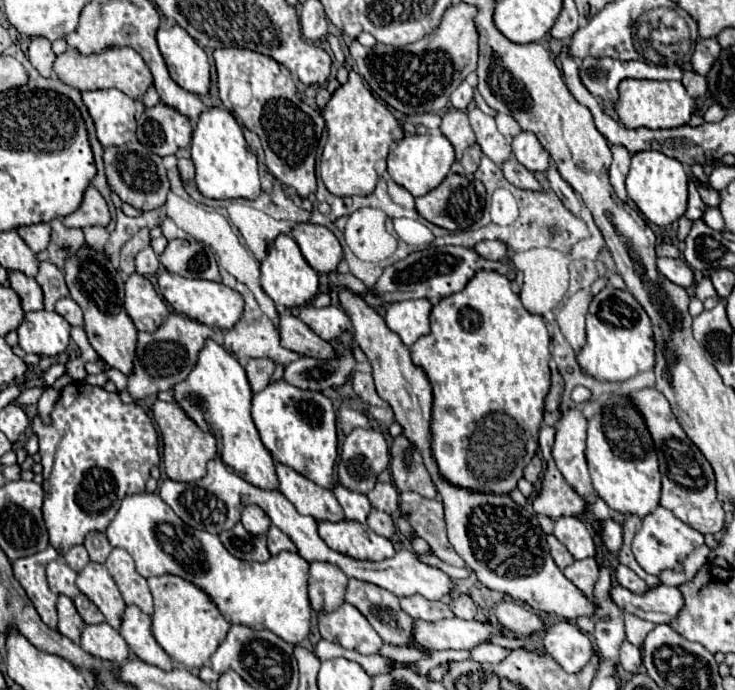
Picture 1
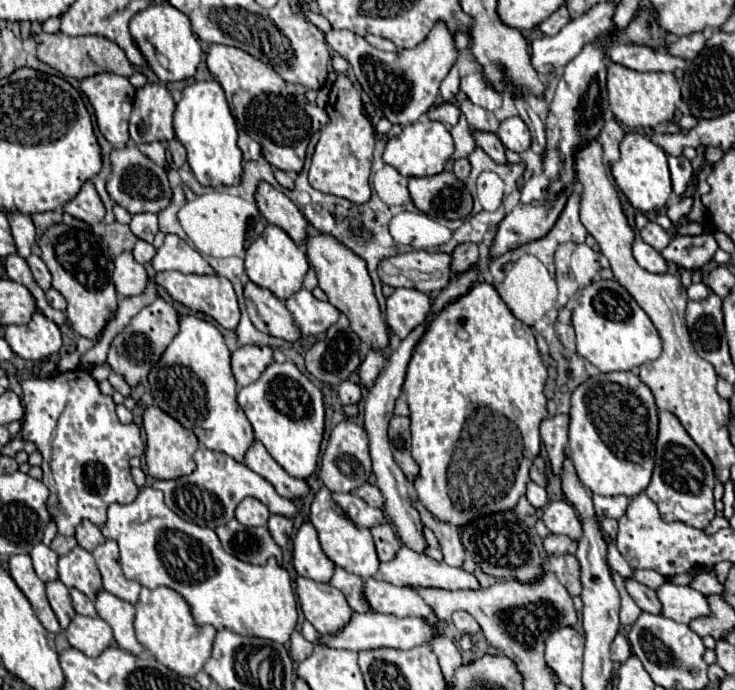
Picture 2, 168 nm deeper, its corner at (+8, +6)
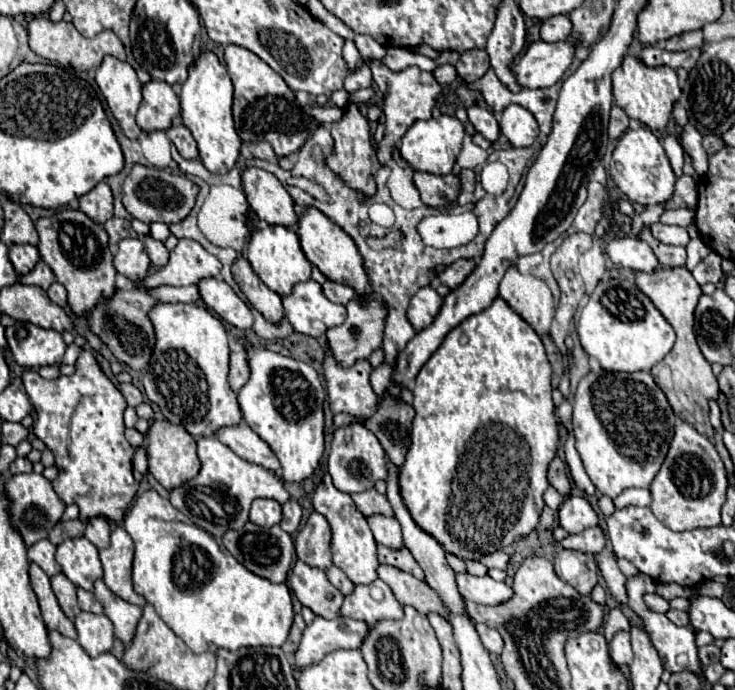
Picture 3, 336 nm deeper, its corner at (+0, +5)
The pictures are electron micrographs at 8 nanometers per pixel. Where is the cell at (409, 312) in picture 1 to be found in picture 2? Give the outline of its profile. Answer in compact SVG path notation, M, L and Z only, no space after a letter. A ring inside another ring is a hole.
M395 289L387 299L387 323L399 339L407 337L417 325L421 325L431 309L429 295L417 289Z

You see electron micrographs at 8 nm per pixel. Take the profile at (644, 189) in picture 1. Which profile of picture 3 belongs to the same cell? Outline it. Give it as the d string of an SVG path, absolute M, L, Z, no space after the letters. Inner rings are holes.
M641 126L637 130L627 130L615 146L613 152L613 166L611 176L615 184L625 192L629 202L635 202L639 206L655 206L667 202L675 192L675 174L671 170L671 164L667 162L667 154L661 146L661 142L655 138L655 134Z

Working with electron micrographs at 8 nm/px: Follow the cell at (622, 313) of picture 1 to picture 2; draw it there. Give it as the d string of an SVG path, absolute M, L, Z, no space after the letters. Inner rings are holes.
M599 279L579 291L571 323L577 337L577 353L591 361L601 373L631 371L633 367L657 359L663 349L653 321L615 279Z

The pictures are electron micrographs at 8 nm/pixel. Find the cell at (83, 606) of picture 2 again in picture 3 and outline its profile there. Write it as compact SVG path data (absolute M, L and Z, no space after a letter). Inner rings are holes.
M77 588L77 598L79 598L79 606L85 612L93 612L93 614L103 614L103 606L101 602L95 598L93 592L87 592L83 588Z

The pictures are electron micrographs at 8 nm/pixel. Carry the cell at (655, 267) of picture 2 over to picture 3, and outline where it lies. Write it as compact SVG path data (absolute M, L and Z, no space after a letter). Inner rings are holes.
M623 236L623 238L613 238L607 244L607 256L611 258L613 264L625 266L631 270L641 270L641 272L653 272L659 266L659 260L655 258L651 246L647 242L639 240L637 236Z

